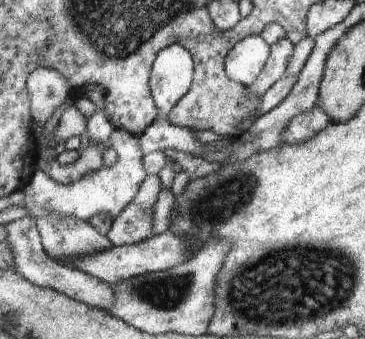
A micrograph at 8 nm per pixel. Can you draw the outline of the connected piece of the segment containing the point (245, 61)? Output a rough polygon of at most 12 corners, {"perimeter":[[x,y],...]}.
{"perimeter":[[259,35],[239,41],[227,56],[241,82],[257,76],[270,45]]}

